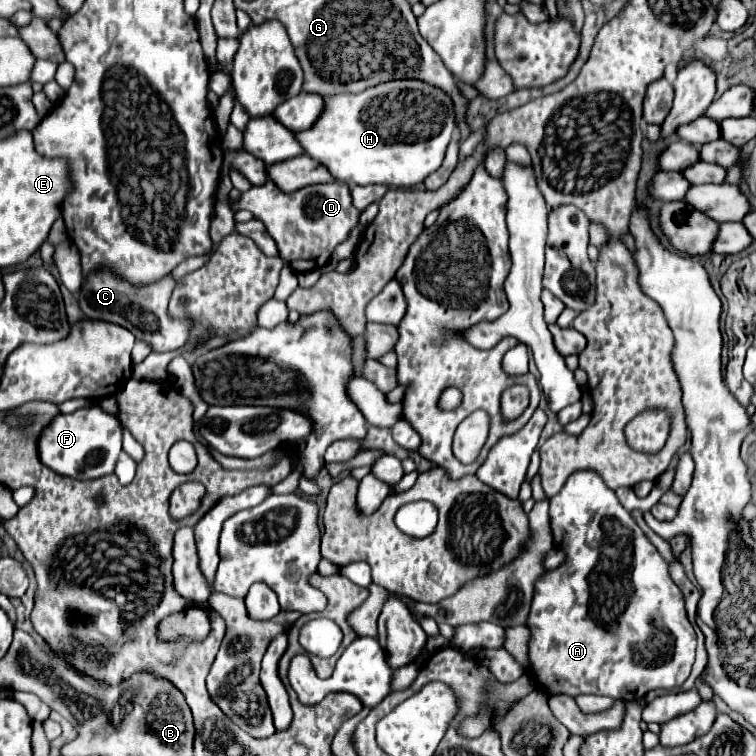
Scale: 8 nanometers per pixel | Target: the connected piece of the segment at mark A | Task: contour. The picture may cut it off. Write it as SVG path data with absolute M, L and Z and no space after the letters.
M585 470L575 472L565 482L563 490L549 500L549 516L551 516L551 530L553 530L553 546L559 548L565 554L565 560L559 568L547 570L545 576L539 576L537 578L539 582L535 582L535 594L533 594L531 610L529 610L529 616L527 616L527 628L531 632L531 638L529 638L529 644L527 644L529 646L529 666L531 668L525 670L525 674L531 676L535 686L539 686L539 690L543 690L547 696L555 696L555 694L567 694L567 696L597 694L597 696L621 698L621 700L629 702L629 700L641 700L649 690L655 690L655 688L665 688L665 690L679 688L687 680L687 676L691 672L691 666L693 666L693 660L695 660L695 630L687 620L683 594L669 576L669 564L661 558L657 548L647 540L647 536L637 526L633 516L619 504L615 492L605 486L601 476L597 476L593 472L585 472Z

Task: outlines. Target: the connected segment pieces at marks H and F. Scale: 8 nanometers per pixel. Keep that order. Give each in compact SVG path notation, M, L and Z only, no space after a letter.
M389 80L359 94L323 96L323 112L311 128L295 132L303 152L323 164L337 182L409 188L435 172L457 128L449 94L423 80Z
M99 406L81 408L73 414L59 414L39 434L37 452L41 462L61 476L93 480L113 474L117 456L121 452L121 422Z

